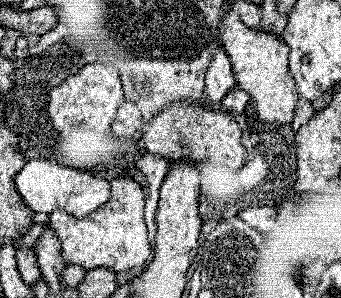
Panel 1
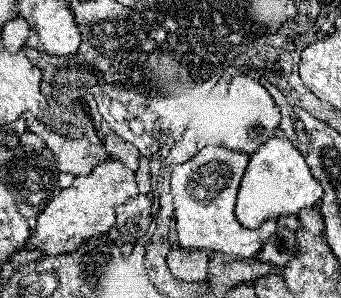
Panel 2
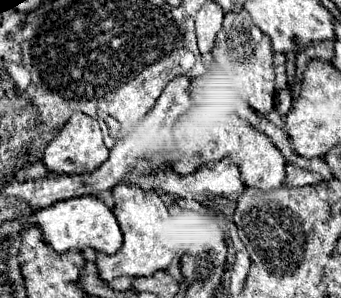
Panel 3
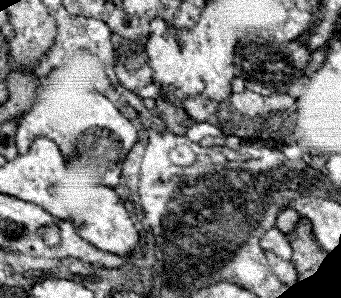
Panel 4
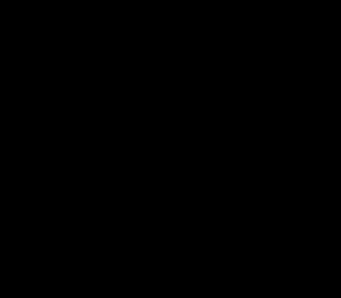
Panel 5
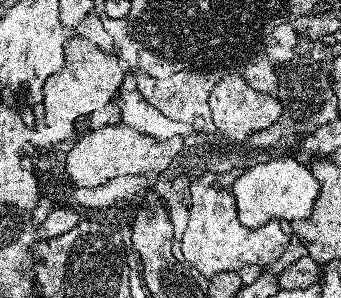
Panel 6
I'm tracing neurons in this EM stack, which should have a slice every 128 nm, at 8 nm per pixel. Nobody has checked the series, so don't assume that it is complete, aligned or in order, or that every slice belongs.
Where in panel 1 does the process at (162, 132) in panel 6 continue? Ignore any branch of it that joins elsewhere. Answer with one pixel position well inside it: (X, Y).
(220, 78)

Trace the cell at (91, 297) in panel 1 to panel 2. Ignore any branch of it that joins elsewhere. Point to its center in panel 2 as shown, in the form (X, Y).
(224, 272)

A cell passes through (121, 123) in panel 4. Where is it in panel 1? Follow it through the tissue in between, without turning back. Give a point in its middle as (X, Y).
(115, 237)

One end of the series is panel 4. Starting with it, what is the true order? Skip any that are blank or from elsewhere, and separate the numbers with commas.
4, 2, 3, 6, 1

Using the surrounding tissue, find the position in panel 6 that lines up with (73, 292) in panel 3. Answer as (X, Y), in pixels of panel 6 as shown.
(308, 259)

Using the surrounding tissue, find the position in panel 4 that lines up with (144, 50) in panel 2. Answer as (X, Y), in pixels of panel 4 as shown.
(246, 186)

